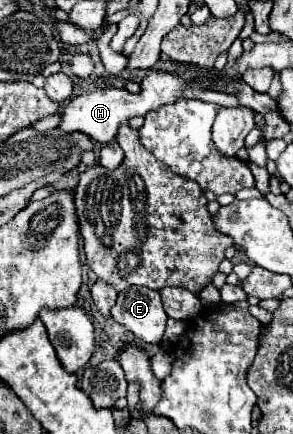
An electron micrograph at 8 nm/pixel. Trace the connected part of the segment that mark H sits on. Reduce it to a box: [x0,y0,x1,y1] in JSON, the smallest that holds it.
[57,71,185,145]

